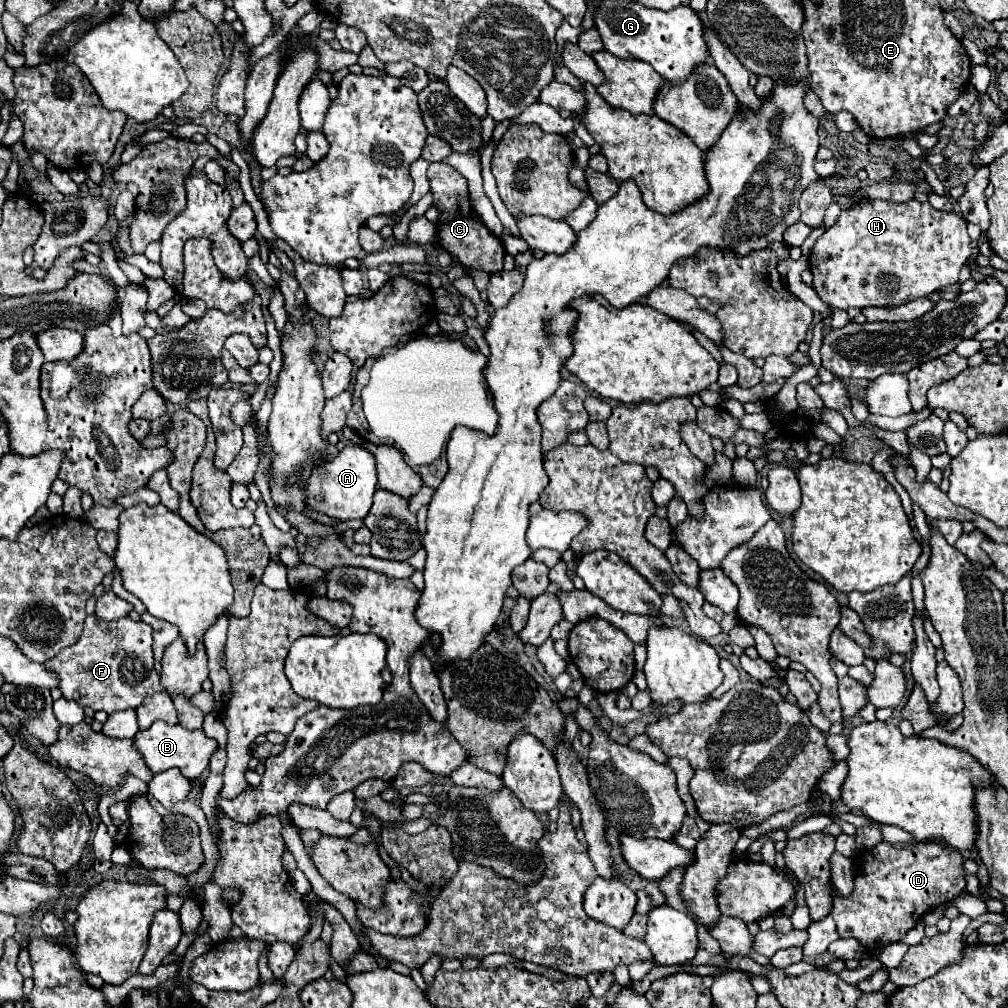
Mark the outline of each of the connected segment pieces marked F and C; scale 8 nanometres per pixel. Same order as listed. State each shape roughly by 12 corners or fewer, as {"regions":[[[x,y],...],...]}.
{"regions":[[[85,618],[47,660],[79,706],[139,708],[161,692],[153,634]],[[453,166],[427,170],[439,242],[469,270],[497,274],[505,248]]]}

